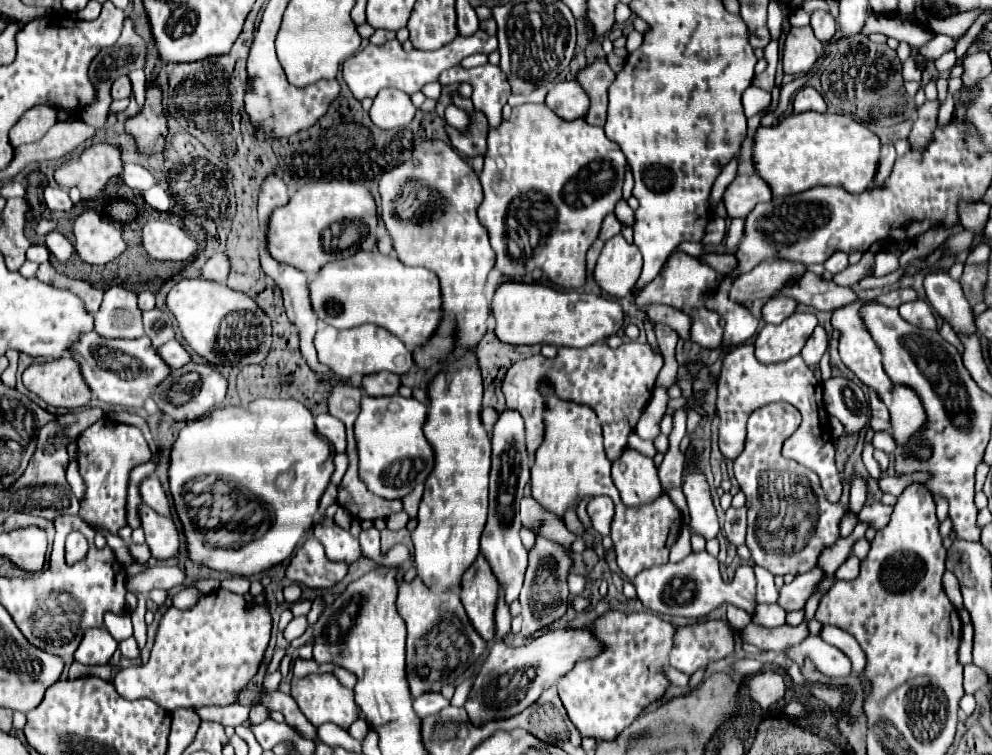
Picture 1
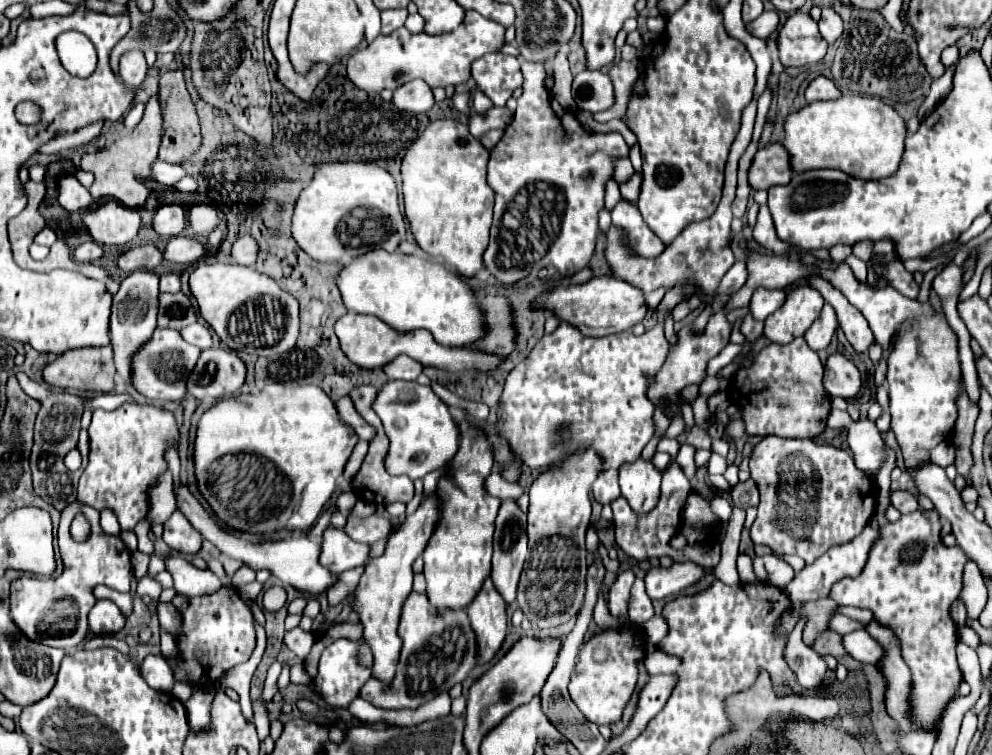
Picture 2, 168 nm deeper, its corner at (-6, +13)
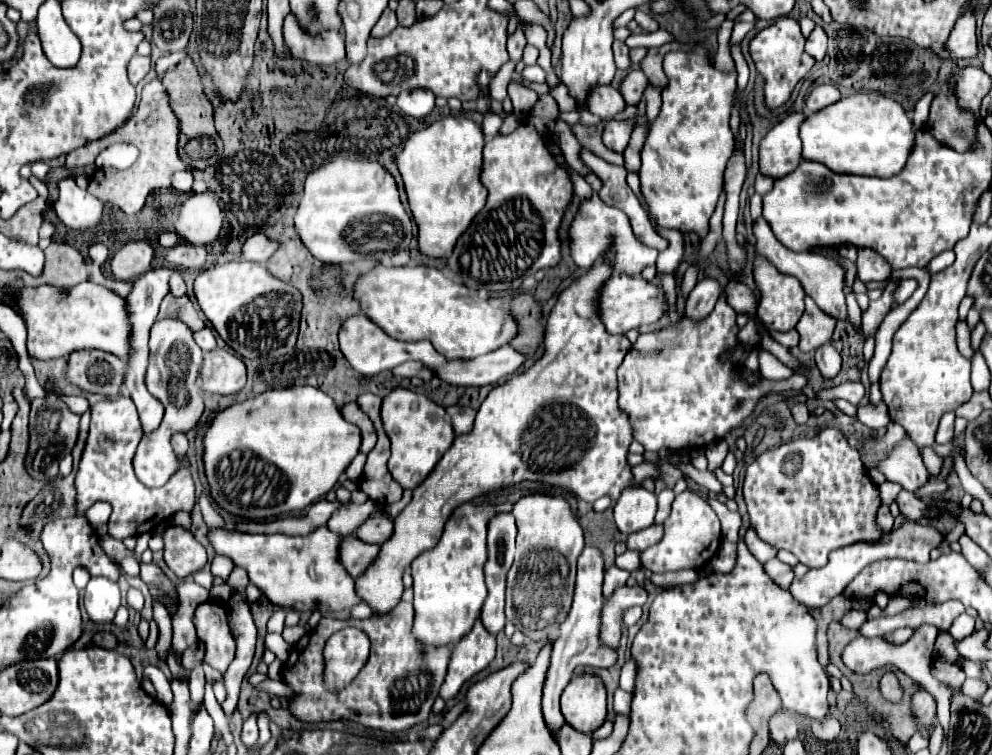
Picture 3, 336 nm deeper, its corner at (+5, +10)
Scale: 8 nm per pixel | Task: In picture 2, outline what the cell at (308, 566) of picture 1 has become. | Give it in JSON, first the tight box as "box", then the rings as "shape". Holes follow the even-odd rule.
{"box":[321,526,369,574],"shape":[[[329,526],[321,540],[321,566],[327,566],[333,574],[341,574],[363,564],[369,556],[369,546],[353,542],[339,528]]]}

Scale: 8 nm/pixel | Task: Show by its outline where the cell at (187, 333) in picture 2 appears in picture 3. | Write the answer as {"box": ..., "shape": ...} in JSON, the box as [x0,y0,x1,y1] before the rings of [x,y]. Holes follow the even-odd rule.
{"box":[194,327,216,351],"shape":[[[206,327],[204,331],[196,331],[194,333],[194,339],[202,347],[202,351],[216,349],[216,335],[214,335],[214,329],[212,327]]]}

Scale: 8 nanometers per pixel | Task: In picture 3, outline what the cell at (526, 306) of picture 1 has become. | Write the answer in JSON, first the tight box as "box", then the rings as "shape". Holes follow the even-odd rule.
{"box":[600,273,668,333],"shape":[[[614,273],[602,287],[600,295],[600,315],[608,329],[608,333],[626,333],[630,329],[638,329],[640,325],[658,323],[668,311],[668,301],[662,289],[646,279],[632,277],[626,273]]]}

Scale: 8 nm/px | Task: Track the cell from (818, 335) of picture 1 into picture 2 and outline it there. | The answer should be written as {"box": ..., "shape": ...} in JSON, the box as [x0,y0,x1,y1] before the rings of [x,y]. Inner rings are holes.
{"box":[805,304,837,352],"shape":[[[829,304],[823,306],[819,318],[809,326],[809,330],[805,332],[805,340],[811,346],[811,350],[819,352],[823,348],[829,346],[833,332],[837,328],[837,318],[835,318],[835,310],[831,310]]]}

